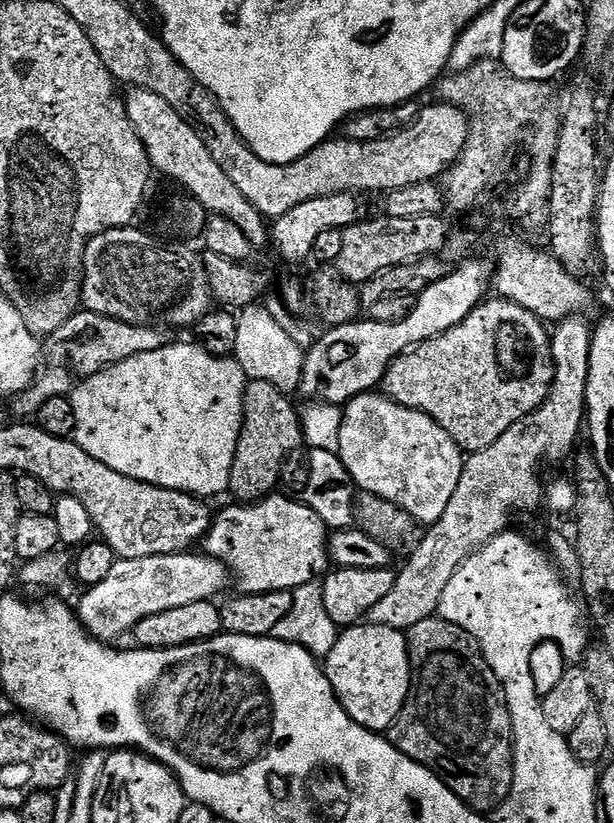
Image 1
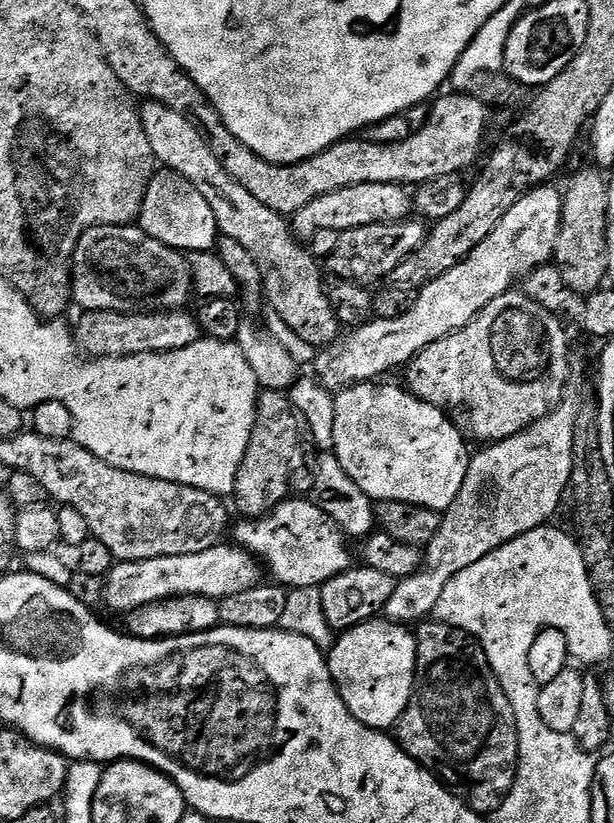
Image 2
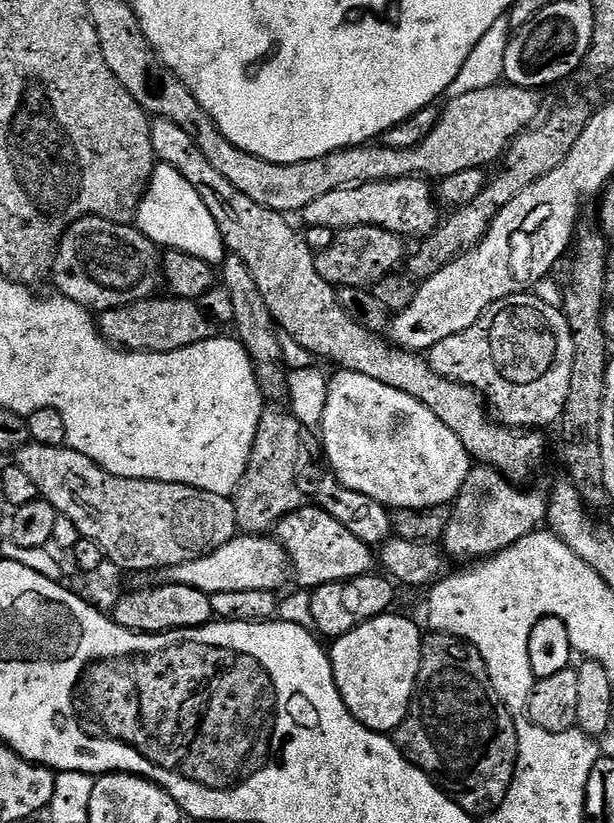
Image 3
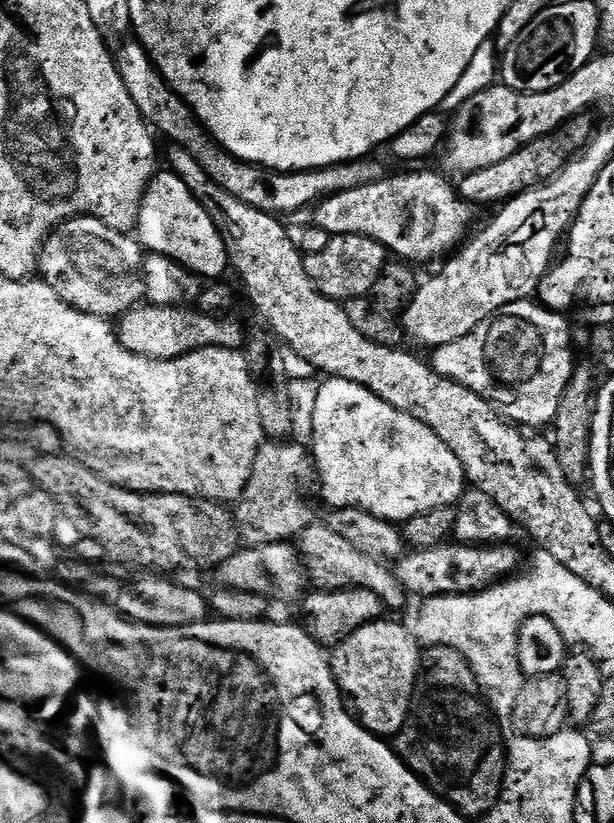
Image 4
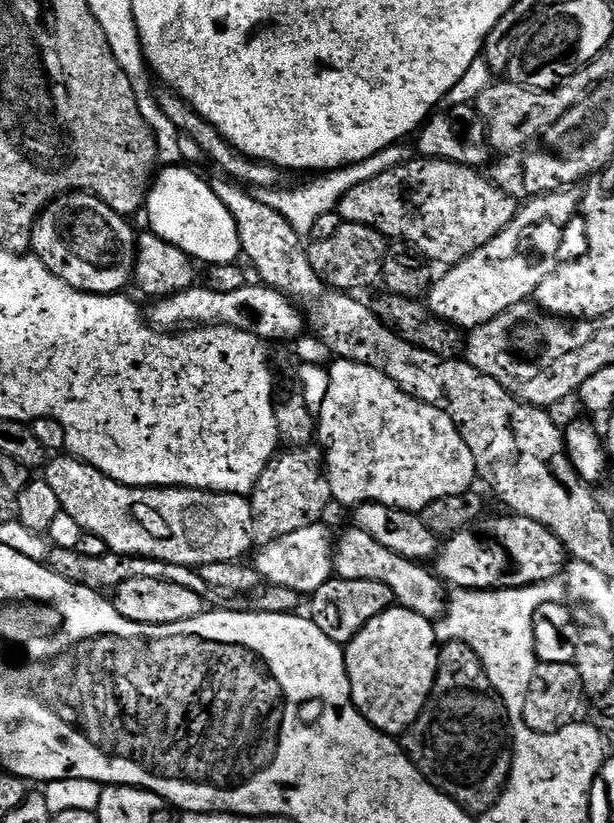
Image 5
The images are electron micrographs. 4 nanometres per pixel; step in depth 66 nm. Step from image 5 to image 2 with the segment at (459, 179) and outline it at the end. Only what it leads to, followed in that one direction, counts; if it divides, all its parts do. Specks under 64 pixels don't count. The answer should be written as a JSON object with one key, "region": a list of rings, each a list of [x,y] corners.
{"region":[[[366,182],[362,186],[346,186],[346,190],[334,190],[334,194],[322,194],[322,198],[314,198],[310,206],[298,210],[291,217],[290,227],[301,241],[308,242],[318,230],[331,229],[342,233],[358,226],[407,220],[413,212],[414,196],[405,185]]]}

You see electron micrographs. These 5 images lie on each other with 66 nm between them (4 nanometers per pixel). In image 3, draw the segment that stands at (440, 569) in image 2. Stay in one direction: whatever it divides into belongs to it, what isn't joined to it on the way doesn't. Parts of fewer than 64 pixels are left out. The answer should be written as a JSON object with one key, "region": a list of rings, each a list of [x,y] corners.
{"region":[[[473,467],[460,495],[451,505],[452,517],[442,537],[442,547],[449,557],[487,558],[514,546],[545,523],[548,500],[540,492],[523,492],[497,468]]]}

